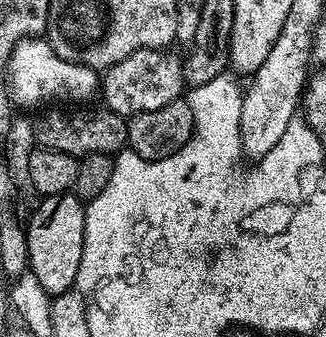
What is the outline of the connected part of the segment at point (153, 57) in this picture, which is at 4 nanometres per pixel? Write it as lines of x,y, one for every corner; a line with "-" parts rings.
166,48
132,52
132,56
120,60
120,64
109,66
100,82
101,97
106,97
105,109
129,116
152,112
164,108
164,104
179,101
184,94
184,62
170,52

